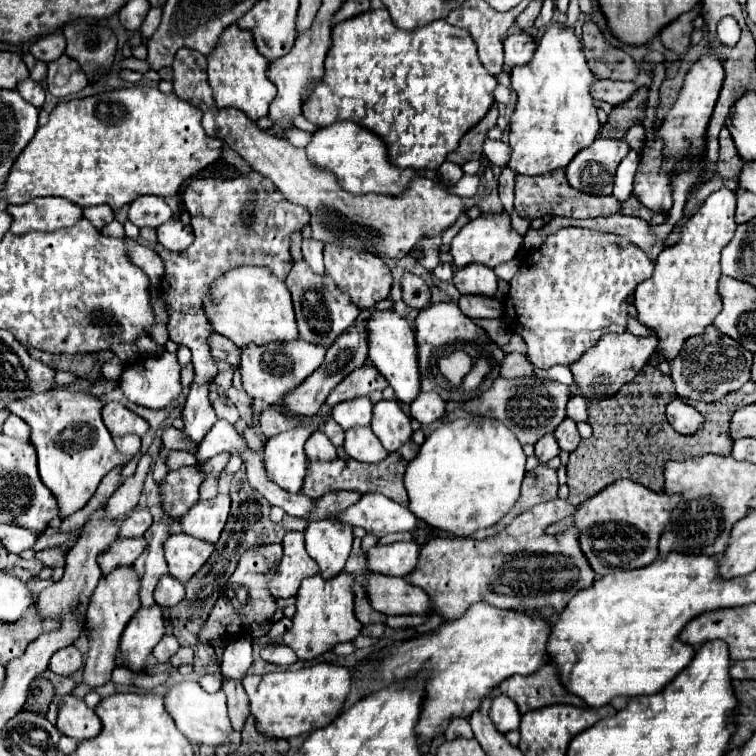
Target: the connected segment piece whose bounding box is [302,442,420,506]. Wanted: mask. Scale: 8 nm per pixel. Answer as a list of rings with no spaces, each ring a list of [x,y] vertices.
[[[406,442],[400,450],[388,454],[388,458],[380,464],[364,464],[358,460],[346,460],[342,462],[340,458],[336,462],[312,462],[308,466],[308,474],[304,478],[304,494],[310,498],[320,498],[326,492],[332,490],[356,490],[356,492],[380,492],[388,498],[392,498],[394,502],[408,506],[408,494],[404,488],[404,472],[408,468],[408,464],[416,458],[420,446],[414,442]]]

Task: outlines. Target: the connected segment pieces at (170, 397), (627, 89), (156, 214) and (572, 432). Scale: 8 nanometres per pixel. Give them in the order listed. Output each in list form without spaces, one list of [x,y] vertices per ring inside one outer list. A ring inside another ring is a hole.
[[[164,352],[162,356],[152,356],[152,358],[142,358],[138,362],[134,362],[132,366],[126,366],[122,376],[120,376],[120,390],[124,392],[124,396],[140,406],[146,408],[168,408],[178,394],[182,392],[182,384],[180,384],[180,364],[174,352]]]
[[[598,80],[596,86],[592,86],[592,92],[596,94],[598,100],[604,100],[612,106],[626,102],[634,92],[636,84],[634,82],[614,82],[614,80]]]
[[[140,196],[130,204],[130,212],[128,212],[128,220],[138,228],[144,226],[158,228],[170,218],[172,218],[172,210],[160,196]]]
[[[564,418],[564,420],[560,422],[560,426],[556,428],[554,436],[556,436],[556,440],[558,440],[560,448],[562,448],[562,450],[566,450],[566,452],[576,450],[576,446],[580,444],[580,434],[578,434],[576,422],[574,422],[572,418]]]

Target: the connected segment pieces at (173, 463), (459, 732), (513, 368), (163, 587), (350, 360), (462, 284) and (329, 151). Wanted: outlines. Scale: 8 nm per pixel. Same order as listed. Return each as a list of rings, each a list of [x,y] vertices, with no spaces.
[[[174,450],[169,453],[166,464],[171,470],[177,470],[182,466],[196,466],[197,459],[189,452]]]
[[[454,718],[446,730],[446,740],[456,740],[456,738],[474,738],[474,732],[470,728],[470,722],[466,718]]]
[[[512,352],[512,354],[506,354],[502,368],[500,368],[500,376],[504,376],[504,378],[534,376],[534,366],[528,360],[528,356],[524,356],[520,352]]]
[[[164,574],[158,584],[156,584],[156,592],[154,592],[154,600],[158,606],[162,608],[170,608],[176,606],[182,598],[184,598],[184,584],[178,582],[176,578],[172,578],[170,574]]]
[[[362,320],[356,326],[348,328],[340,338],[336,338],[336,342],[328,348],[326,360],[320,366],[320,370],[316,370],[316,374],[312,374],[312,378],[308,378],[308,382],[304,382],[304,386],[298,386],[296,390],[292,390],[292,394],[288,394],[288,398],[284,398],[284,406],[288,410],[292,410],[294,414],[314,416],[318,412],[318,408],[324,404],[324,398],[328,396],[328,392],[340,380],[344,380],[352,370],[360,368],[366,362],[366,358],[368,358],[368,330],[366,330],[366,320]]]
[[[482,264],[464,266],[454,272],[454,284],[460,290],[460,294],[466,296],[488,296],[492,298],[498,290],[498,278],[492,268]]]
[[[336,122],[328,128],[318,128],[318,132],[312,134],[310,144],[306,146],[310,150],[308,160],[316,168],[324,168],[332,172],[342,188],[352,194],[366,194],[366,192],[382,192],[382,194],[400,194],[404,186],[408,186],[410,178],[414,176],[428,176],[434,178],[432,172],[414,172],[414,170],[400,170],[388,162],[388,154],[384,148],[384,142],[372,134],[370,130],[364,130],[358,124],[352,122]]]

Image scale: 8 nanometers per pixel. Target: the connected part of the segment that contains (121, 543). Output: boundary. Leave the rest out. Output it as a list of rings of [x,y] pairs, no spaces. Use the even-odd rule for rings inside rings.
[[[118,538],[112,544],[112,550],[108,550],[108,554],[100,556],[100,568],[102,574],[110,574],[114,568],[128,568],[134,564],[134,560],[146,550],[146,540],[144,538],[136,538],[136,540],[122,540]]]

